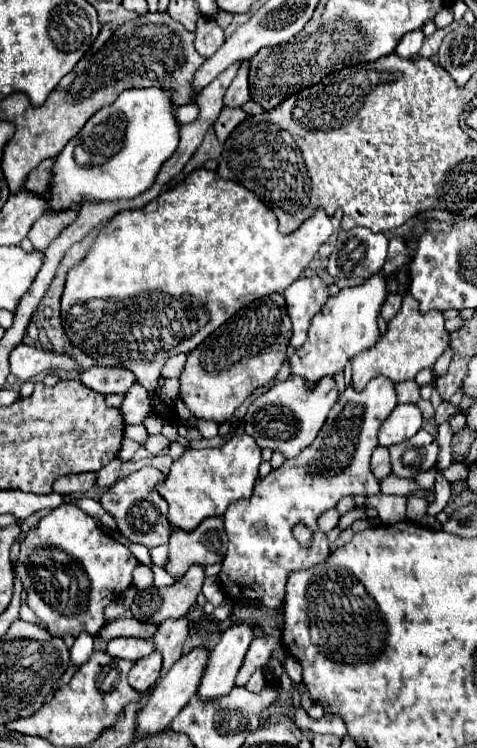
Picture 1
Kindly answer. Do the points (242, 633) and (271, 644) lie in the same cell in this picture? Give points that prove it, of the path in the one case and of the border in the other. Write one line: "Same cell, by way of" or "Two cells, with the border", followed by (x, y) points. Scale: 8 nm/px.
Two cells, with the border (237, 686), (236, 677), (240, 672), (241, 664), (244, 662), (246, 653), (248, 653), (248, 649), (250, 648), (252, 641), (256, 637)

